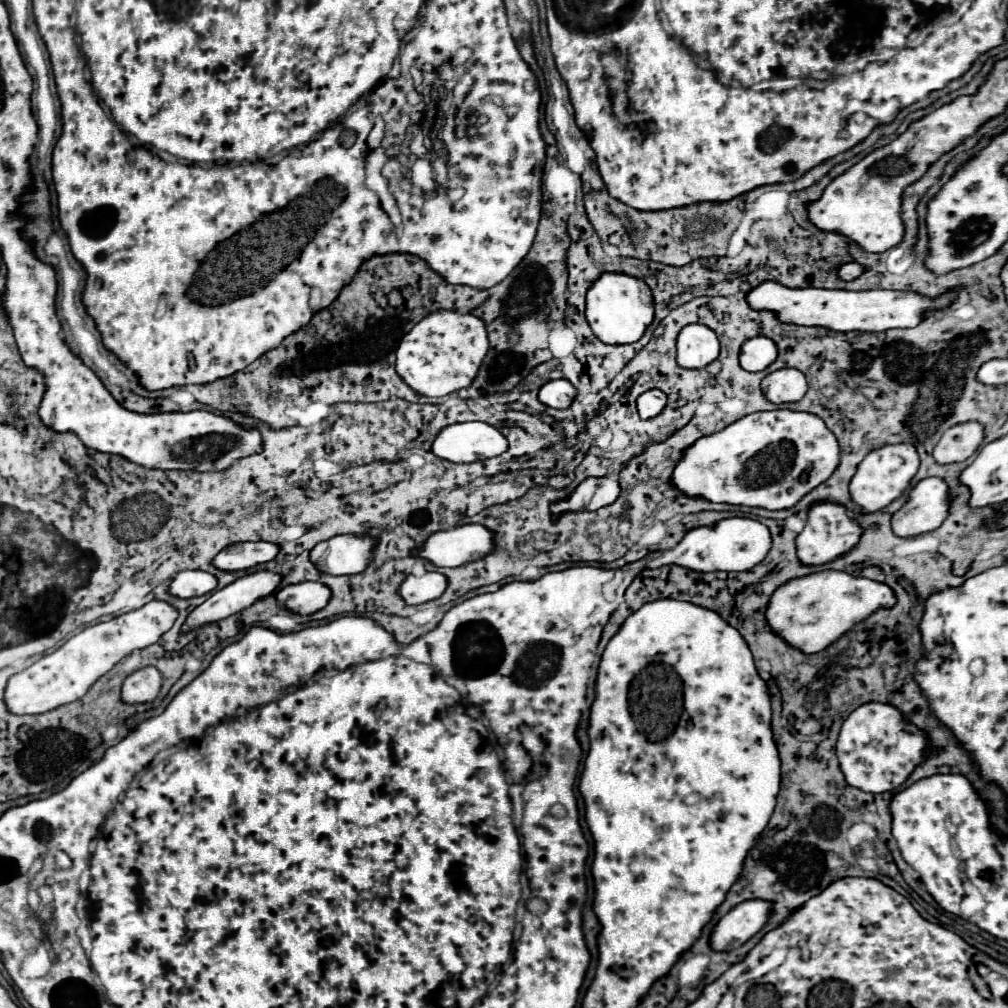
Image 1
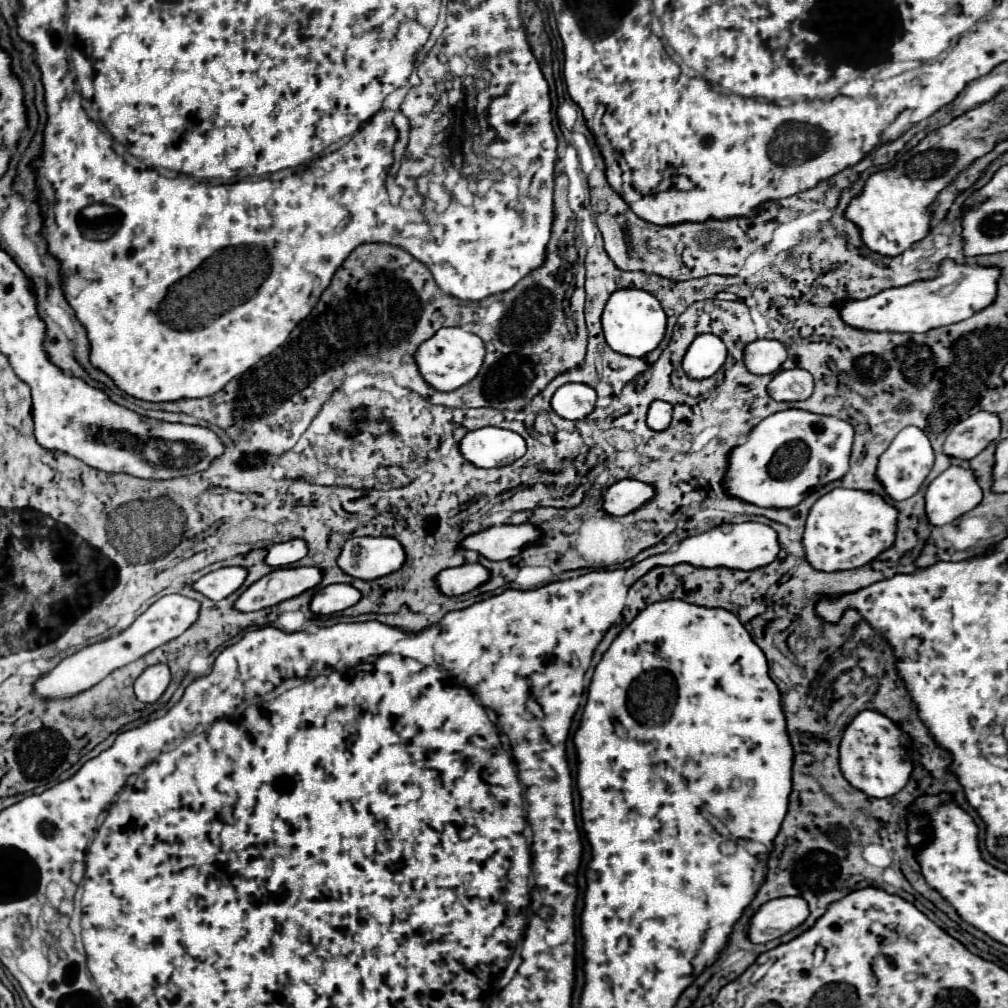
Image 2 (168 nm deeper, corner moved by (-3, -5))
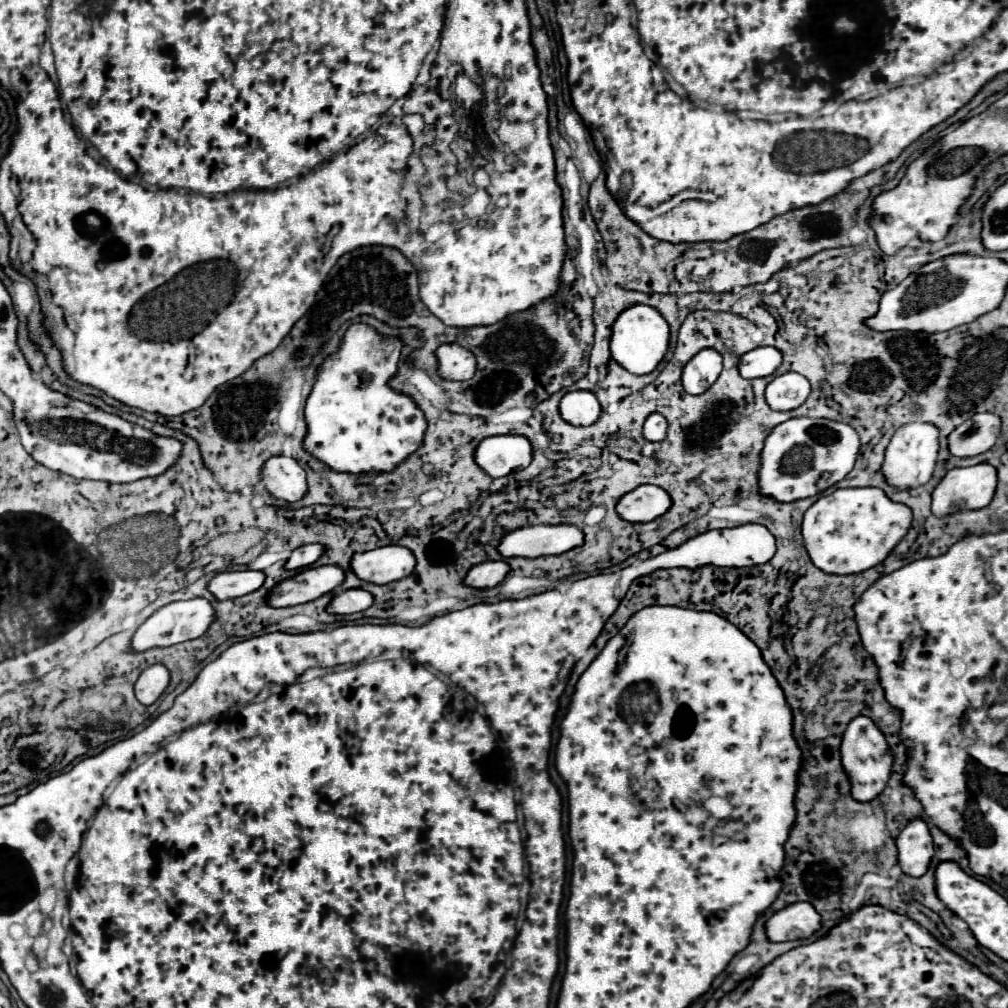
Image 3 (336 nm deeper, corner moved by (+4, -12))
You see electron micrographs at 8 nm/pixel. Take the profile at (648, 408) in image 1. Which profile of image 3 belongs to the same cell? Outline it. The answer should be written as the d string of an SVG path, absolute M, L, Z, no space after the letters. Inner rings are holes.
M651 414L643 424L643 436L649 442L661 442L667 434L667 420L661 414Z

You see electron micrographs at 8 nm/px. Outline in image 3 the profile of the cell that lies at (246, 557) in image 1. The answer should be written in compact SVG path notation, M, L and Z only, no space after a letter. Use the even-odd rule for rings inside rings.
M305 544L305 546L299 546L291 552L289 560L285 562L285 568L287 570L299 570L299 568L305 568L305 566L311 566L319 556L321 556L323 548L321 544Z

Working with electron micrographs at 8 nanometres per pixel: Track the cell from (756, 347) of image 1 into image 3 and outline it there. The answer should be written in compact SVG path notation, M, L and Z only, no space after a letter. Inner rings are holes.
M755 348L741 356L739 372L743 378L763 378L771 376L781 366L781 352L777 348Z

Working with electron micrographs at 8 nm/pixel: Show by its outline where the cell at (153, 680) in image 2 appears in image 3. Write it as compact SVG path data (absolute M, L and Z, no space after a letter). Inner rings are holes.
M153 664L141 672L139 680L135 682L135 698L143 706L151 706L169 686L169 670L163 664Z

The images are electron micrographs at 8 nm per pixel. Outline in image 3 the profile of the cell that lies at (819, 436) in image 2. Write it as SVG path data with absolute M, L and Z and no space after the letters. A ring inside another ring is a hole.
M791 418L781 422L769 432L761 450L759 494L775 502L795 502L825 492L851 472L857 452L859 436L849 424L823 418Z

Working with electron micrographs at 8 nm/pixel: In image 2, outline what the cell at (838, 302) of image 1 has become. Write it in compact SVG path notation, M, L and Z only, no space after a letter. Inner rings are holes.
M944 259L938 265L938 275L934 279L914 281L904 287L886 289L874 297L862 301L844 303L840 313L844 323L866 329L866 331L898 331L898 333L926 333L936 327L952 325L964 321L988 307L996 299L996 283L1000 277L1000 267L992 265L960 265L952 259Z

